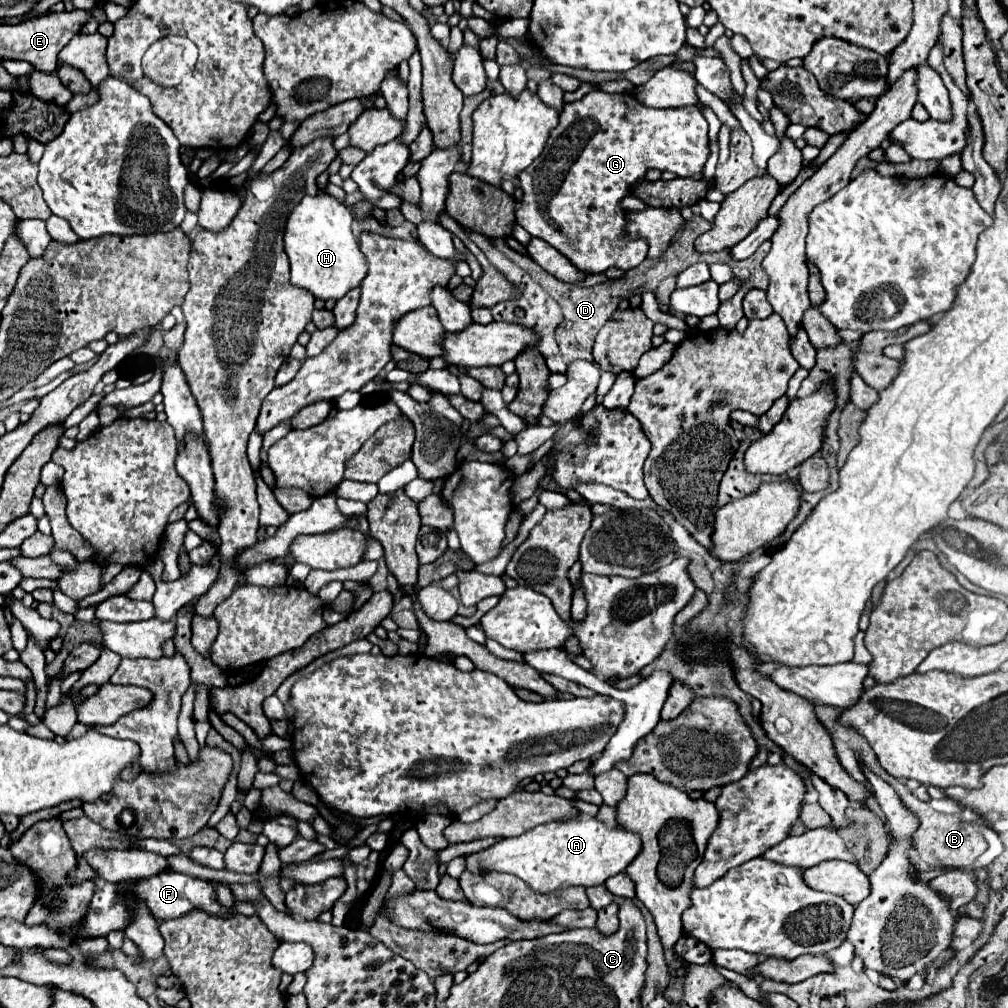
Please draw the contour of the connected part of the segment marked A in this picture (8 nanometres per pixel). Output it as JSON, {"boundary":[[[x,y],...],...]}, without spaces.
{"boundary":[[[595,818],[573,822],[549,822],[523,832],[517,838],[503,838],[493,846],[467,854],[465,870],[483,876],[487,872],[507,872],[521,878],[539,894],[571,886],[599,886],[607,878],[621,874],[641,850],[641,838],[623,828],[607,828]]]}

